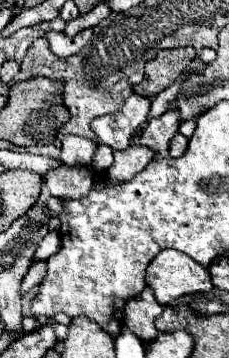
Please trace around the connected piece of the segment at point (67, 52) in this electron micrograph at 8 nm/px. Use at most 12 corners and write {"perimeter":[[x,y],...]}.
{"perimeter":[[92,29],[68,37],[48,31],[52,53],[60,59],[76,55],[90,41]]}

